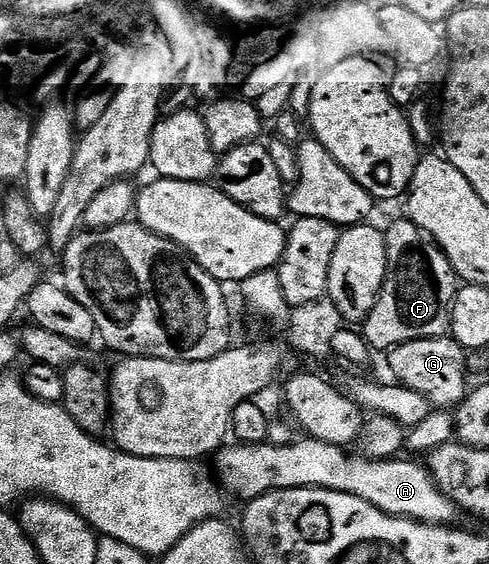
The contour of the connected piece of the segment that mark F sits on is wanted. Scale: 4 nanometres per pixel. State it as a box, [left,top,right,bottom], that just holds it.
[361,219,457,351]

